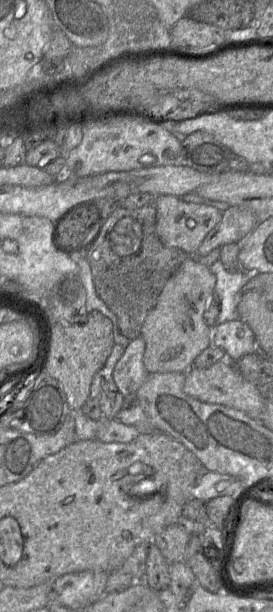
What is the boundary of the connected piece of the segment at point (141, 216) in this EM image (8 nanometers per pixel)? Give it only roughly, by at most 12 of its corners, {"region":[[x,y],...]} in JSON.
{"region":[[155,203],[121,207],[85,255],[120,332],[141,336],[191,256],[164,245]]}

